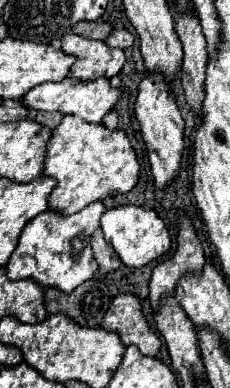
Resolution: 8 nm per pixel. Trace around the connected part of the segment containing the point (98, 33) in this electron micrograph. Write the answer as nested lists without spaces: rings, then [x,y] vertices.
[[[102,20],[92,22],[92,24],[80,22],[80,24],[74,24],[72,32],[78,34],[78,36],[84,36],[84,38],[92,38],[92,40],[102,40],[104,42],[106,36],[112,32],[112,26],[108,22],[102,22]]]

